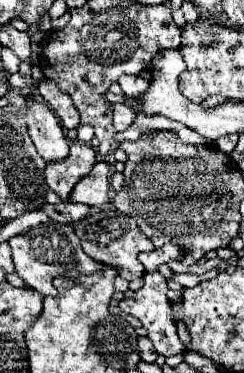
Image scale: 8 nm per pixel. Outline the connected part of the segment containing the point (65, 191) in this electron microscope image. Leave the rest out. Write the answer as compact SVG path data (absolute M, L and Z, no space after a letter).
M71 143L69 157L59 163L49 163L45 169L47 185L63 199L69 201L73 187L93 169L97 163L97 153L91 145Z

